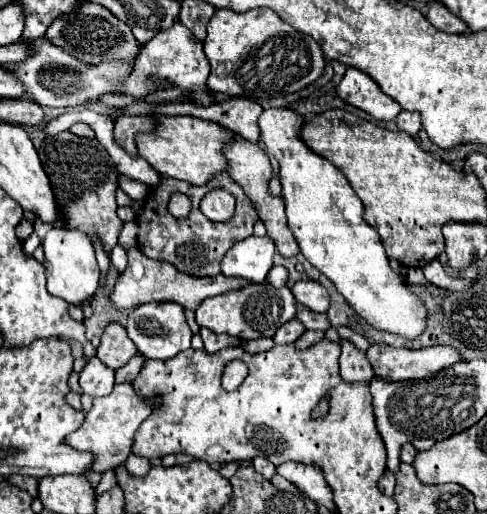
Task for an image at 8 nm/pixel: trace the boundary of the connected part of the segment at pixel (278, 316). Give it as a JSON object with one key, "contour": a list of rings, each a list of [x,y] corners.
{"contour":[[[262,282],[262,284],[248,284],[240,290],[230,290],[222,296],[204,300],[196,310],[196,322],[204,328],[210,328],[216,334],[224,332],[240,340],[256,340],[262,336],[272,338],[282,324],[296,318],[296,312],[298,312],[296,300],[288,286],[274,288]]]}

